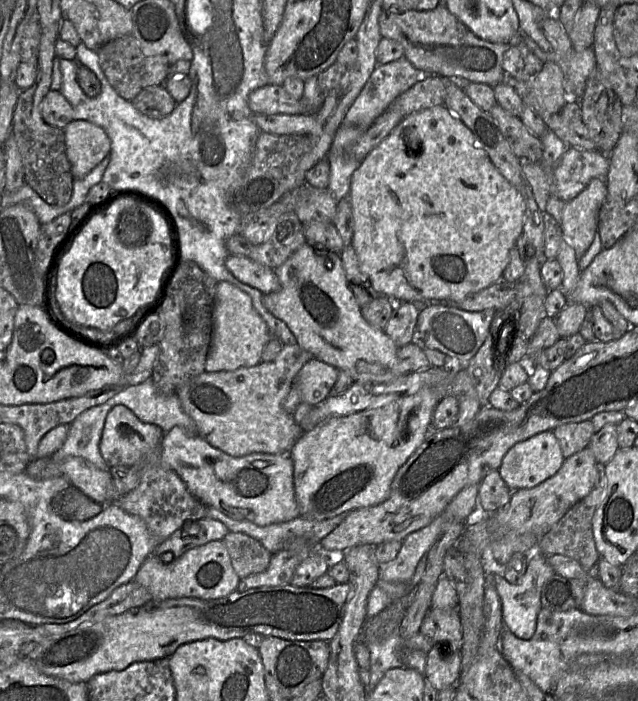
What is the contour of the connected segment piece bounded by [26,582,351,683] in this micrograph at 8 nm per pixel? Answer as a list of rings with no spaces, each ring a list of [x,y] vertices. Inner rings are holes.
[[[347,582],[321,589],[292,584],[263,586],[236,590],[226,597],[211,600],[151,600],[143,606],[38,643],[26,657],[43,674],[77,683],[88,682],[99,673],[124,670],[134,662],[169,658],[180,645],[207,638],[229,640],[257,633],[285,640],[330,642],[342,622],[350,594],[351,586]]]

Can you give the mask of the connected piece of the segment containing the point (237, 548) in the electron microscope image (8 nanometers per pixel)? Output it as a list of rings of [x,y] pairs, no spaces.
[[[229,531],[223,542],[240,580],[264,571],[273,555],[259,541],[241,532]]]

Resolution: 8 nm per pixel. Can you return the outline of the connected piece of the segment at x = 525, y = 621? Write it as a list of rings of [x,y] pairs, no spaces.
[[[539,550],[532,553],[523,553],[527,556],[527,568],[522,579],[517,584],[510,584],[505,580],[502,571],[491,571],[490,580],[496,588],[501,600],[502,618],[504,626],[517,638],[529,640],[533,637],[537,615],[542,609],[541,589],[545,582],[551,578],[555,572],[547,562],[547,556]]]

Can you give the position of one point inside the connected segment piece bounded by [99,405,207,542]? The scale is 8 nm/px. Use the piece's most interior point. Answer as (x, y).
(161, 499)

